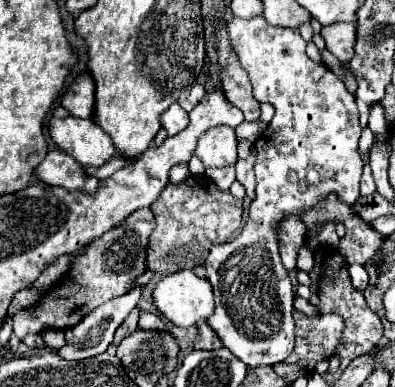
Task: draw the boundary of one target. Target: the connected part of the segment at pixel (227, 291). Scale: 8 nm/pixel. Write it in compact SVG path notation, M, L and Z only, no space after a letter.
M232 17L232 21L228 23L228 39L240 65L246 69L252 81L254 97L258 101L272 103L276 115L254 143L258 151L258 161L254 165L256 199L250 203L250 217L236 239L212 245L206 259L206 279L214 287L216 301L214 317L210 317L208 325L218 333L224 347L228 347L238 359L242 359L248 369L256 369L262 365L282 363L294 351L294 289L278 251L280 223L288 215L302 215L310 211L330 193L336 193L338 199L348 205L352 205L360 197L362 159L358 155L358 139L362 127L358 121L358 107L354 95L328 67L314 63L306 55L306 41L302 39L298 29L272 27L266 23L264 17Z

